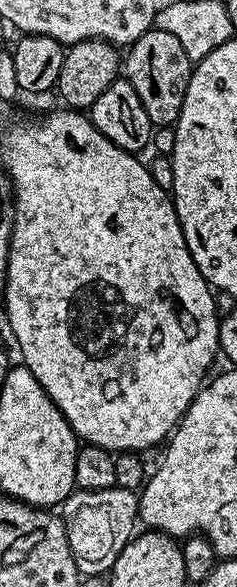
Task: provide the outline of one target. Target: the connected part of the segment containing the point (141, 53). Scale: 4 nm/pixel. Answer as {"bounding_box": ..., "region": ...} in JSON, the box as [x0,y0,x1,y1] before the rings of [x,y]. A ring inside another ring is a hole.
{"bounding_box":[124,29,192,128],"region":[[[151,29],[144,32],[135,43],[129,44],[127,51],[130,52],[124,55],[124,78],[132,85],[132,89],[136,89],[136,97],[140,97],[144,113],[148,113],[155,128],[173,128],[184,105],[192,70],[192,62],[180,45],[179,38],[172,33]]]}

